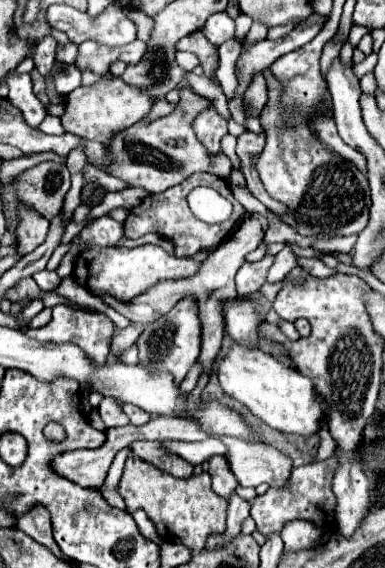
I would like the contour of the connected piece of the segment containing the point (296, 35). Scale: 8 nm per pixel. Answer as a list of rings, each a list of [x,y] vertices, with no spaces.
[[[320,16],[318,22],[314,22],[312,26],[306,28],[294,28],[288,36],[280,38],[280,40],[262,40],[254,46],[250,46],[248,50],[242,50],[240,58],[238,58],[238,86],[234,90],[234,98],[228,100],[228,108],[232,112],[232,118],[243,126],[247,131],[246,114],[244,114],[244,92],[248,90],[248,86],[252,84],[254,76],[264,72],[274,60],[278,60],[280,56],[308,44],[312,38],[316,38],[316,34],[322,30],[322,26],[326,24],[330,16]]]

